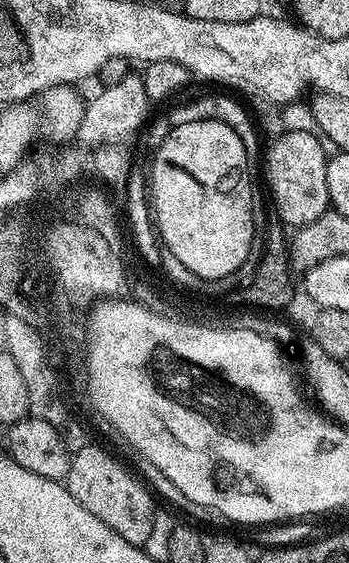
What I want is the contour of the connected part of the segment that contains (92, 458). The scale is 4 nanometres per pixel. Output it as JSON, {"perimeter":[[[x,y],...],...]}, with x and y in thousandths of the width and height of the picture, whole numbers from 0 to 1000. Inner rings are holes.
{"perimeter":[[[246,787],[226,805],[221,799],[203,810],[201,835],[183,860],[218,893],[229,893],[241,908],[264,908],[264,915],[275,915],[298,936],[321,936],[344,957],[367,957],[367,964],[413,972],[424,964],[424,950],[436,950],[444,885],[433,870],[393,845],[384,849],[335,815],[318,799]]]}

